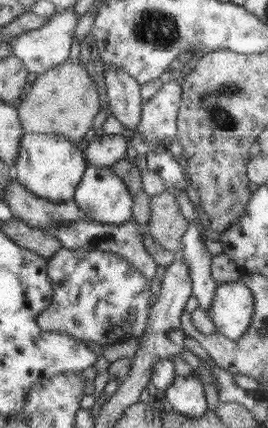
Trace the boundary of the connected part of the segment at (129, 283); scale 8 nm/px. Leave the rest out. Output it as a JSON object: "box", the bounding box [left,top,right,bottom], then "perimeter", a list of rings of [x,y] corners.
{"box":[36,248,150,347],"perimeter":[[[58,248],[47,261],[50,305],[36,318],[38,328],[112,347],[131,337],[141,339],[148,326],[150,281],[111,251]]]}

